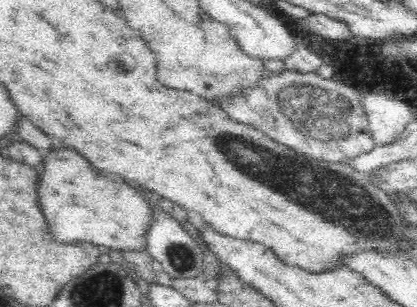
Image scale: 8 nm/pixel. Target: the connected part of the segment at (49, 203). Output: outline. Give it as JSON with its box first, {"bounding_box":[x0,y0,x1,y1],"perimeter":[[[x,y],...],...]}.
{"bounding_box":[38,148,154,251],"perimeter":[[[70,148],[50,149],[39,168],[38,202],[42,213],[50,225],[54,241],[58,243],[90,243],[99,249],[122,251],[147,251],[148,231],[152,223],[154,207],[148,204],[149,198],[140,191],[125,184],[120,178],[94,169],[88,160]]]}

